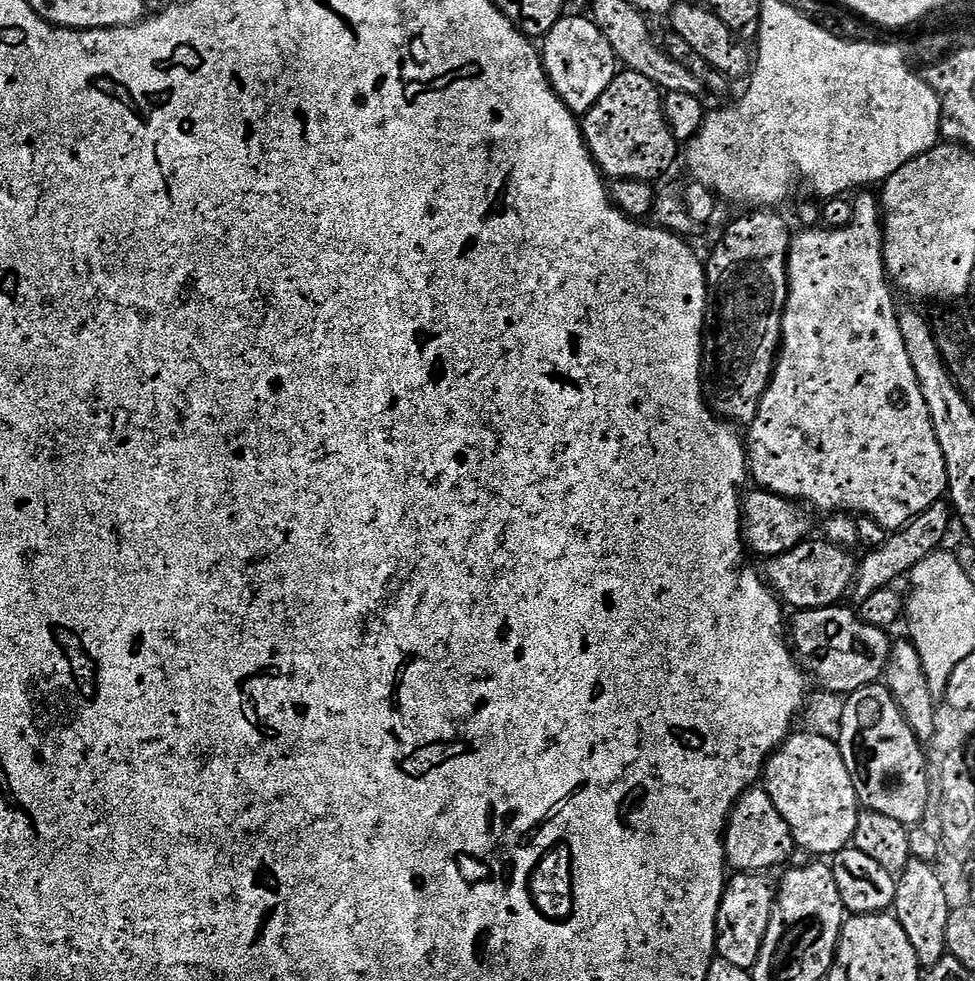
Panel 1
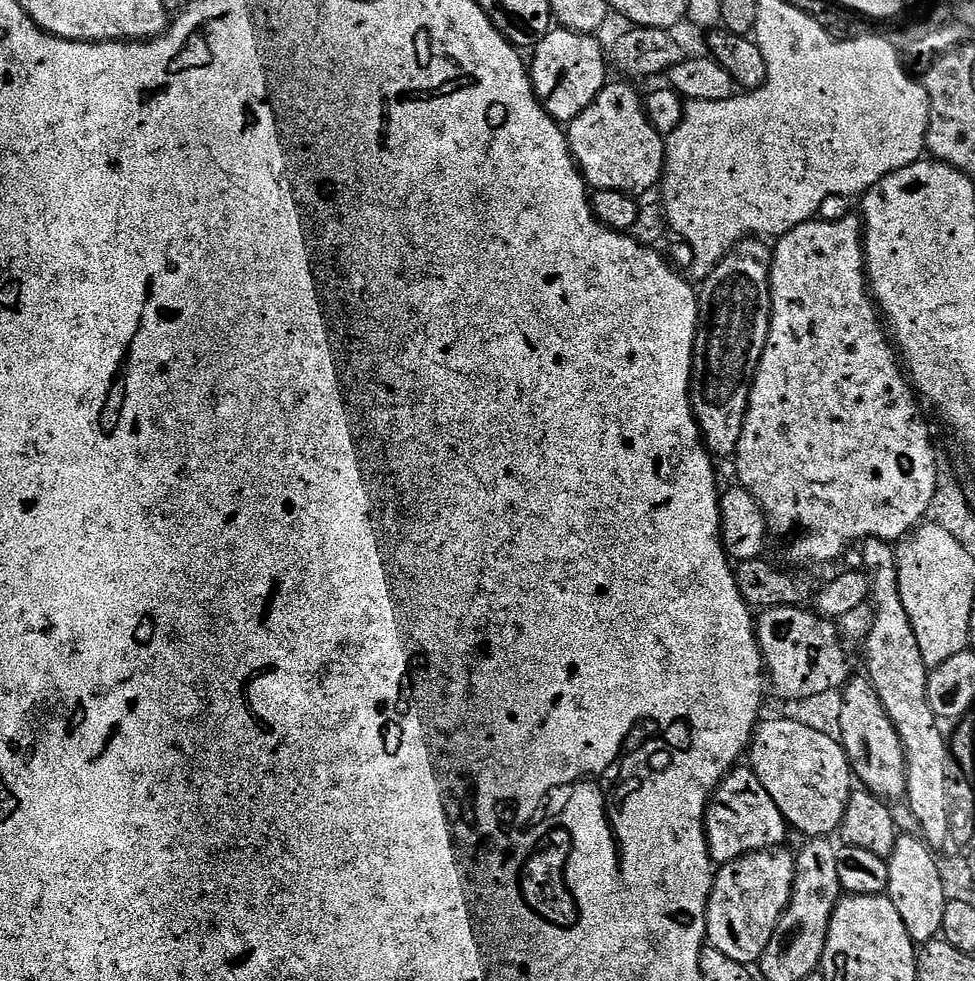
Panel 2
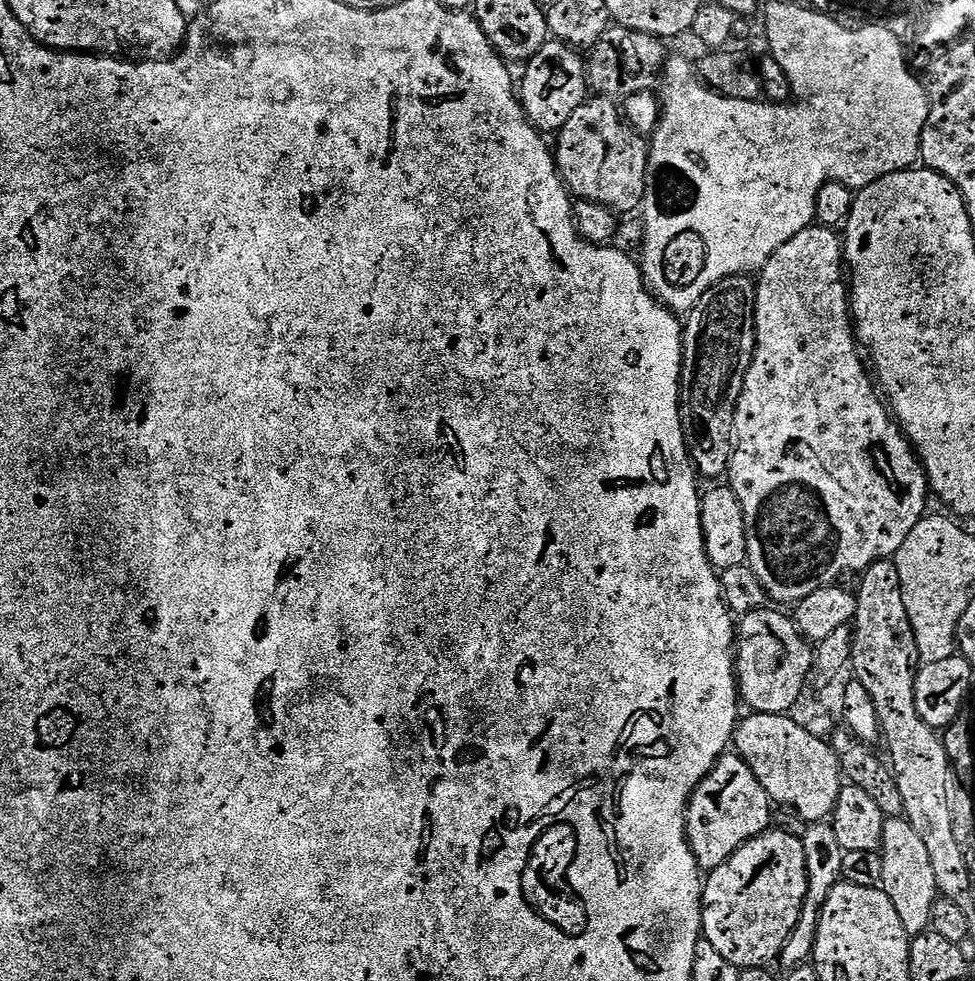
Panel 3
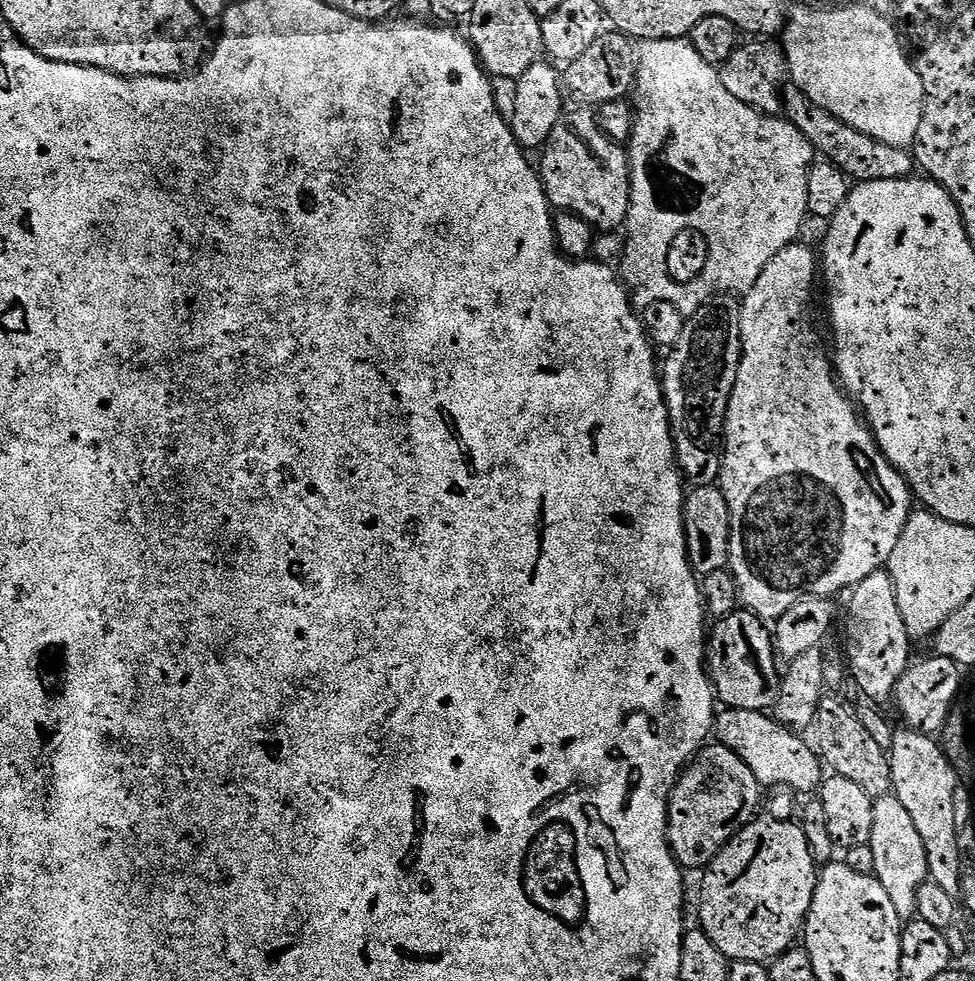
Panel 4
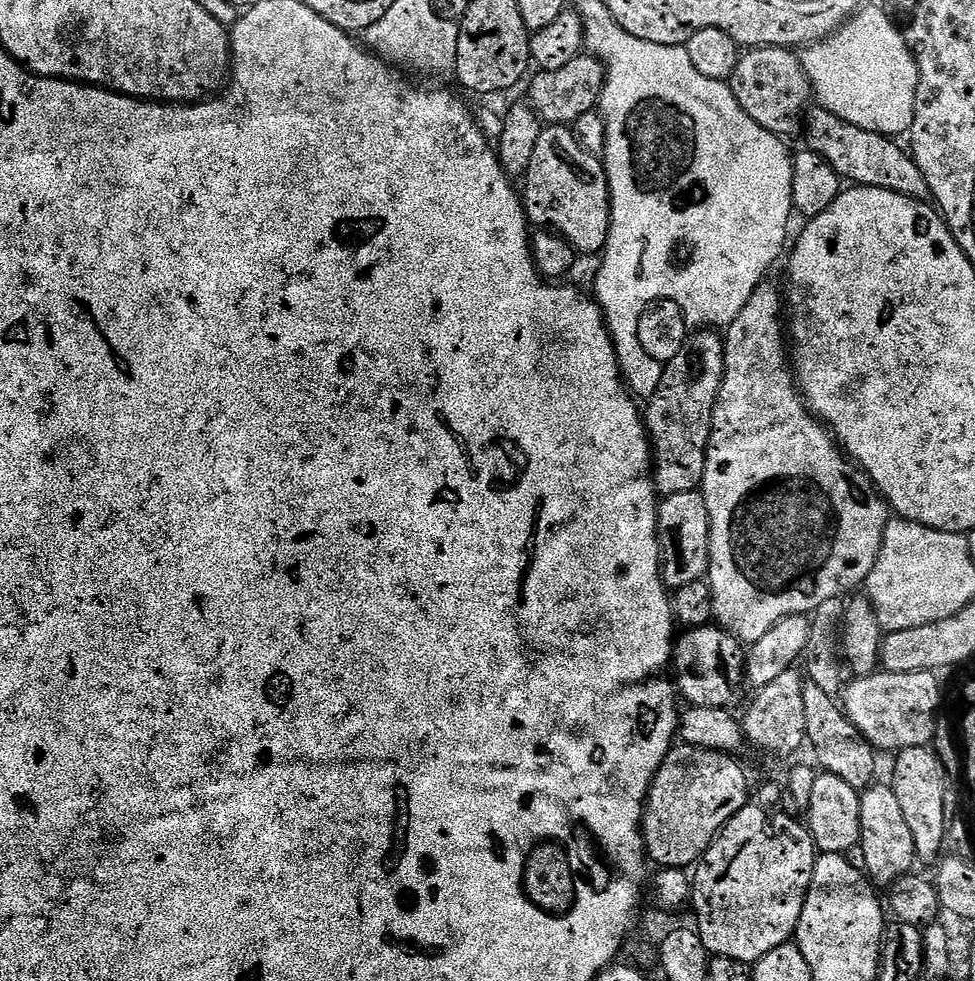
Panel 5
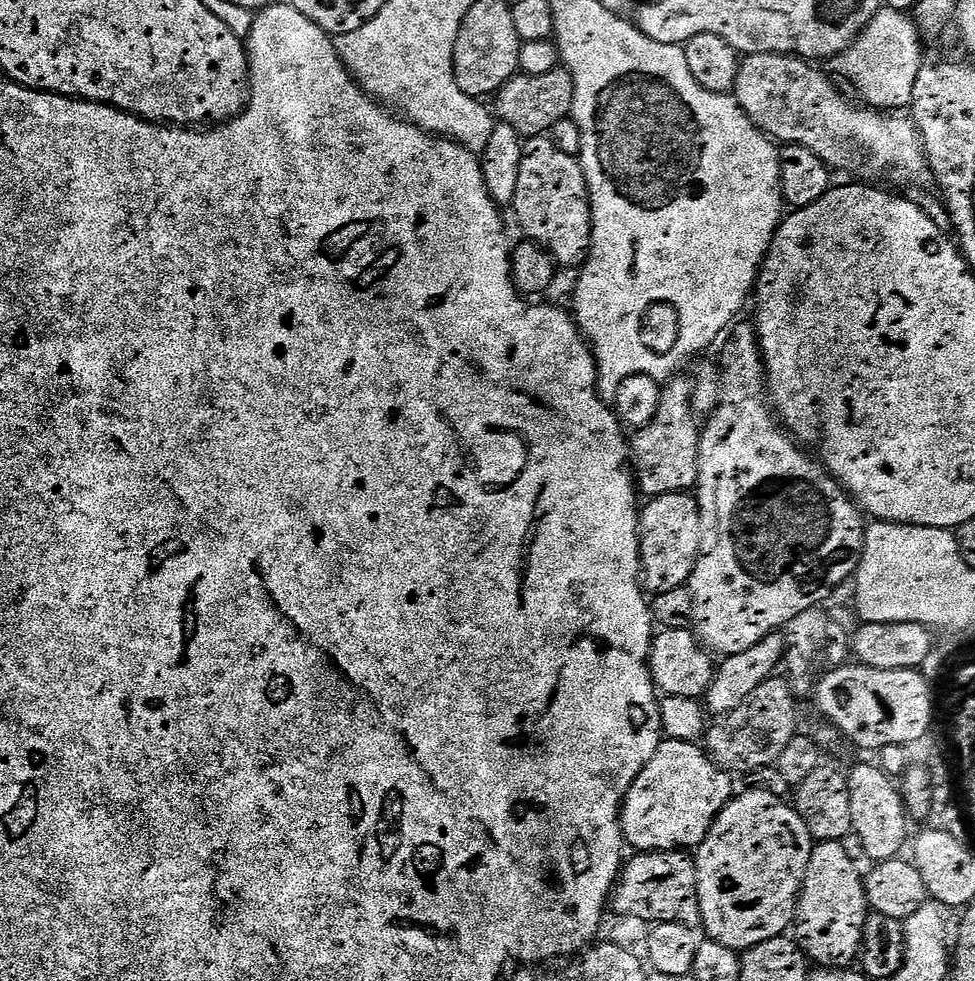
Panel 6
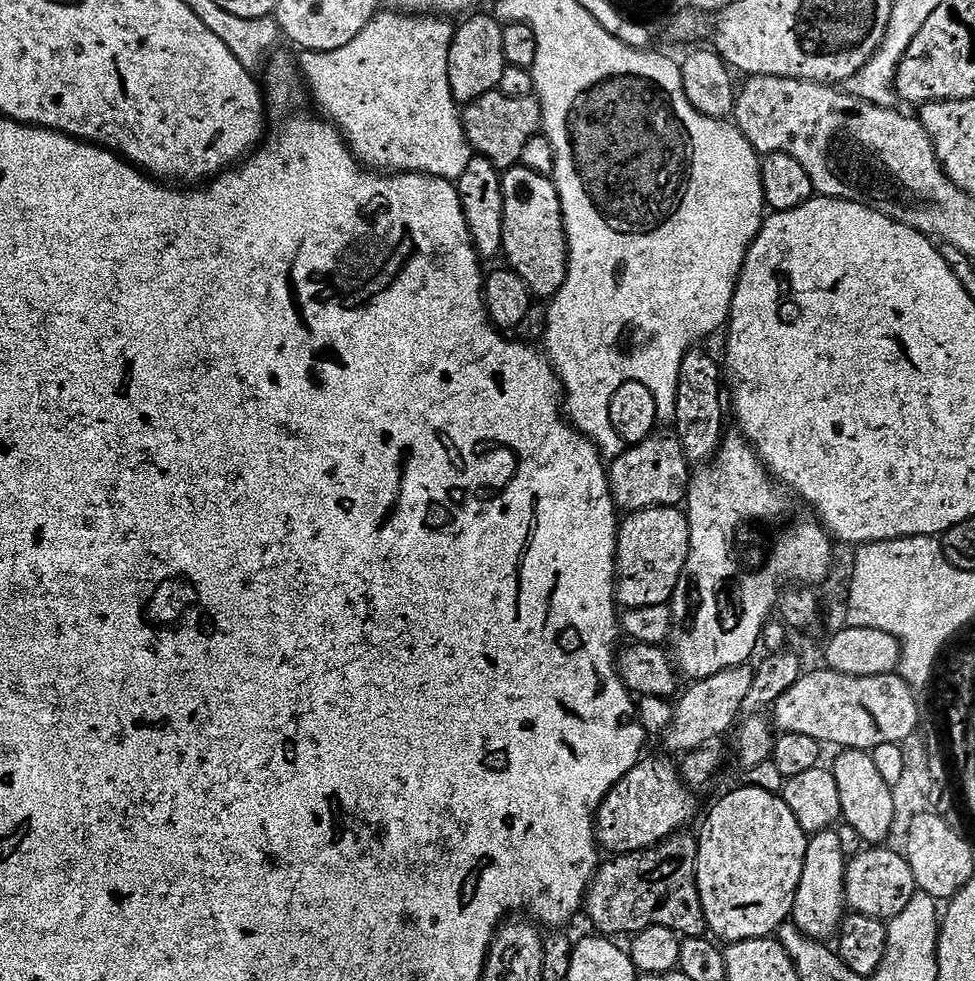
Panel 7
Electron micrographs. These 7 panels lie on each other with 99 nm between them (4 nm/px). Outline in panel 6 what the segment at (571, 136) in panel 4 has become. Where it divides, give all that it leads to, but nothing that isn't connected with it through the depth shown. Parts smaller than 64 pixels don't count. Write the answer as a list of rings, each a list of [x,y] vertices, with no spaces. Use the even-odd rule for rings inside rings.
[[[555,154],[547,160],[544,156],[525,155],[518,171],[518,184],[510,212],[516,215],[516,224],[527,239],[539,245],[557,265],[583,265],[592,238],[592,218],[589,198],[579,167],[567,164],[563,155]]]

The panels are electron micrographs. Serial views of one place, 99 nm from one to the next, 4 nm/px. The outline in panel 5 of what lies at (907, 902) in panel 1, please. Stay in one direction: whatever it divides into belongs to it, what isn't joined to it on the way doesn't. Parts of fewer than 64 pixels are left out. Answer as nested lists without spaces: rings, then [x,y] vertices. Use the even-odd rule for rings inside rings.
[[[873,783],[862,792],[858,852],[864,855],[863,871],[876,886],[895,884],[913,871],[912,863],[917,863],[914,834],[910,834],[910,826],[906,826],[906,817],[902,815],[902,805],[887,783]]]

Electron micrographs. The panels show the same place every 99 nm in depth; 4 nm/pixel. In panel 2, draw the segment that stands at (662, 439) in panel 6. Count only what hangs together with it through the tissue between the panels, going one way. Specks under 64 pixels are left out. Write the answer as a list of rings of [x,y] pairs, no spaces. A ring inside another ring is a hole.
[[[749,238],[737,244],[731,252],[727,252],[714,266],[714,270],[703,280],[702,287],[698,292],[700,302],[700,326],[696,329],[696,341],[694,342],[694,354],[692,355],[692,388],[690,390],[690,402],[692,403],[692,413],[696,419],[696,425],[700,428],[700,438],[704,442],[705,448],[712,453],[713,457],[728,456],[735,457],[736,447],[742,438],[742,426],[748,413],[748,399],[752,389],[752,380],[758,370],[758,362],[762,358],[762,350],[766,350],[766,338],[770,334],[770,318],[772,317],[772,248],[763,239]]]

